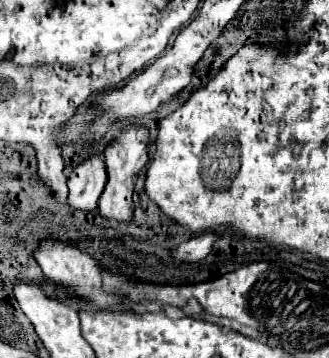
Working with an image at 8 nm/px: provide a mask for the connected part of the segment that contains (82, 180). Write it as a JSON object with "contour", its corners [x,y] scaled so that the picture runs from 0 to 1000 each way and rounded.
{"contour":[[[283,433],[234,461],[210,494],[210,573],[246,595],[277,595],[295,578],[295,556],[319,522],[319,455],[307,433]]]}

